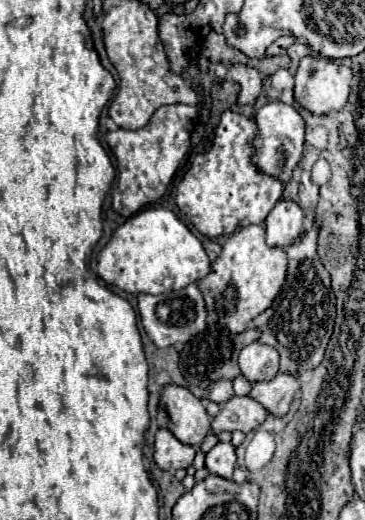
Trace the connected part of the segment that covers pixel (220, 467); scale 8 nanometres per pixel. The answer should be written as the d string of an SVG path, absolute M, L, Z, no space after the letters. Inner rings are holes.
M228 441L228 443L218 443L216 447L212 447L206 455L208 461L208 471L226 479L232 479L232 471L236 467L236 447Z

